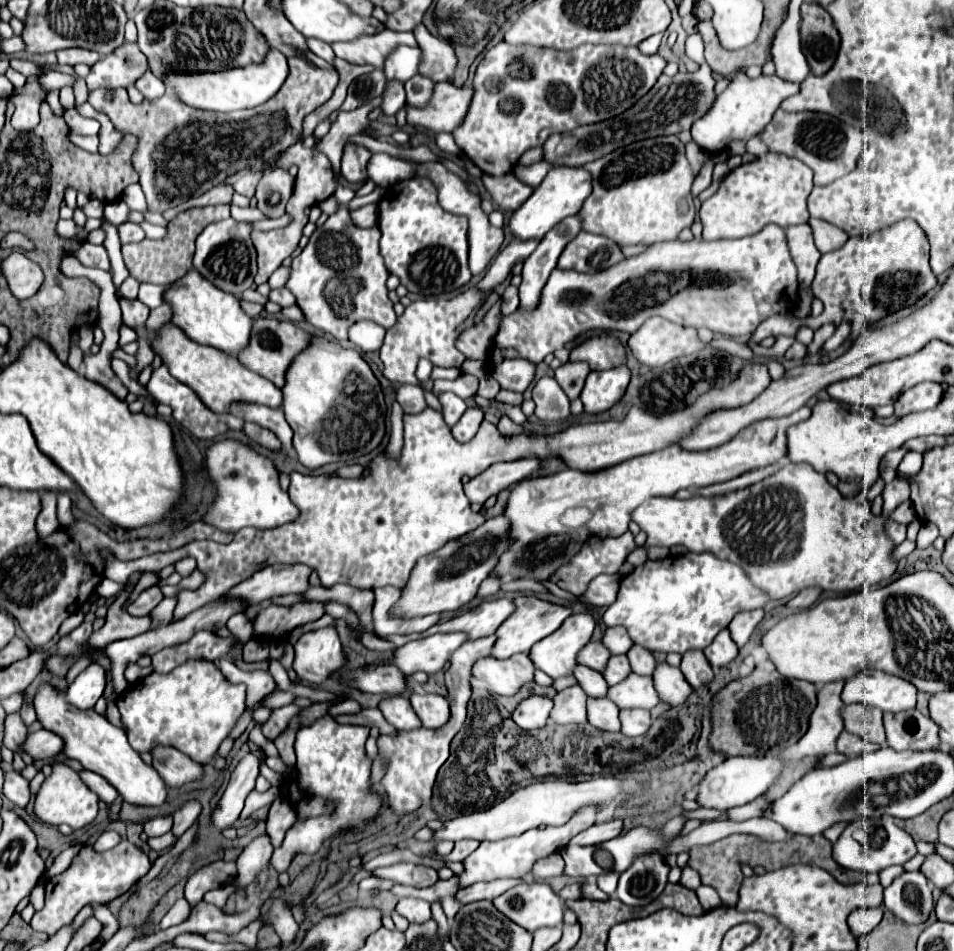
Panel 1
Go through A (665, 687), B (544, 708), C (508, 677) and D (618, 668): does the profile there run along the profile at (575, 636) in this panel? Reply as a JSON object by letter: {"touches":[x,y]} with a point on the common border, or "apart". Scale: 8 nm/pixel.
{"A":"apart","B":"apart","C":{"touches":[531,660]},"D":"apart"}

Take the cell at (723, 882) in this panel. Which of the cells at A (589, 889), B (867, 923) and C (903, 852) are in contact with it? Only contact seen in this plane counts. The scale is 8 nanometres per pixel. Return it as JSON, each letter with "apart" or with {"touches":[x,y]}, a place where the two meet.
{"A":"apart","B":"apart","C":{"touches":[832,856]}}

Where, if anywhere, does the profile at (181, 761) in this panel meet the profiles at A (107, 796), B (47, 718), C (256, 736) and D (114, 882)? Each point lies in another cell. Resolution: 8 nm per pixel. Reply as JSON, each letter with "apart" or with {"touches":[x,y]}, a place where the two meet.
{"A":"apart","B":{"touches":[159,776]},"C":"apart","D":"apart"}

